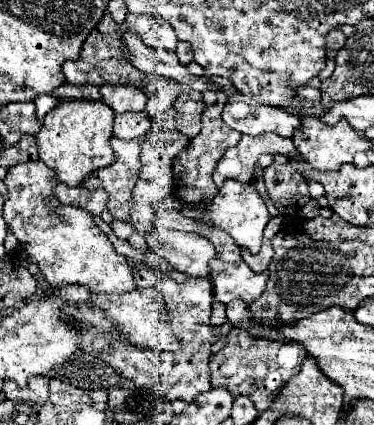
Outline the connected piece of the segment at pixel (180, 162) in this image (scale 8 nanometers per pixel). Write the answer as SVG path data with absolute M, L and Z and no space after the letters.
M221 92L217 96L219 96L219 102L215 106L207 106L201 116L201 132L195 138L191 138L187 148L181 150L181 154L177 154L177 158L173 160L173 180L175 180L173 194L175 194L175 198L179 198L181 202L187 202L187 204L209 202L209 198L213 198L213 194L217 194L217 186L213 184L211 174L213 174L217 162L221 160L221 156L225 154L225 150L229 146L235 146L241 138L241 134L237 134L229 126L225 126L225 122L221 120L223 102L227 100L227 96Z

